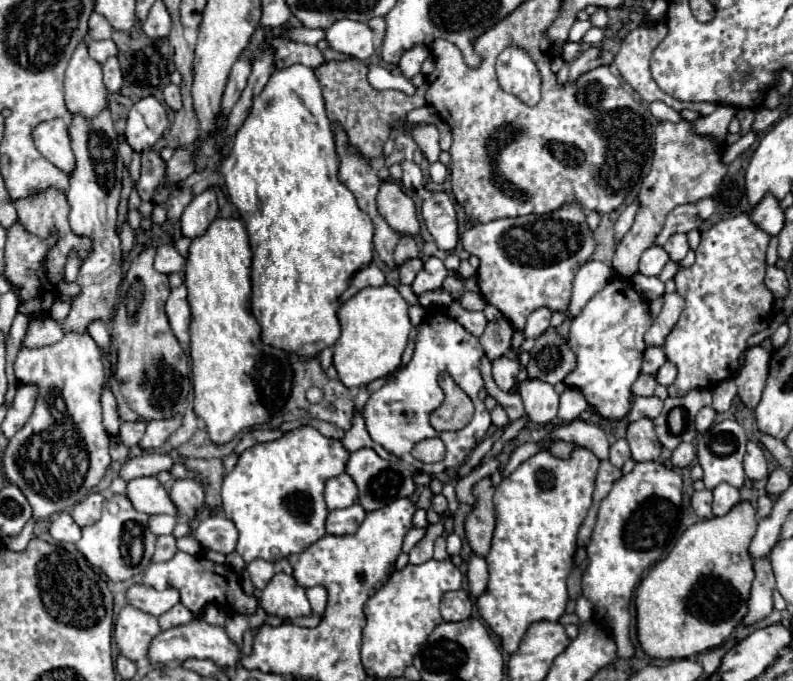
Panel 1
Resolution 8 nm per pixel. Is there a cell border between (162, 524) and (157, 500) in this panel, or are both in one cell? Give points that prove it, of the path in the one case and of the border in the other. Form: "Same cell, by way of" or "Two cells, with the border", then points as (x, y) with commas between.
Two cells, with the border (149, 515), (176, 515)

